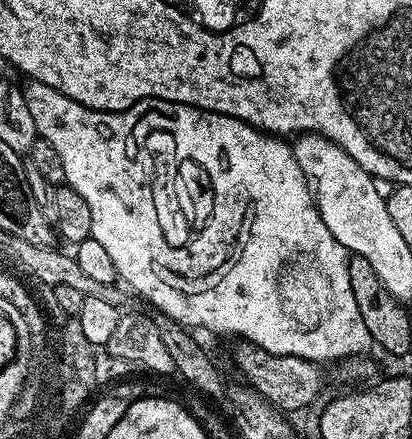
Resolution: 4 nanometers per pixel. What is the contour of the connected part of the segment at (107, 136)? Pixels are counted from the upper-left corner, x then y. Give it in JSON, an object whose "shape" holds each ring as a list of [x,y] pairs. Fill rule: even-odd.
{"shape":[[[29,79],[29,80],[26,80],[26,81],[25,81],[25,82],[24,82],[24,83],[25,83],[25,84],[26,84],[26,85],[23,85],[23,87],[24,87],[24,89],[23,89],[23,92],[24,92],[24,94],[25,94],[25,102],[26,102],[26,103],[27,103],[27,107],[28,107],[28,109],[30,109],[30,110],[31,110],[31,115],[32,115],[32,116],[33,116],[33,118],[34,118],[34,119],[35,119],[35,127],[36,127],[36,128],[37,128],[37,132],[38,132],[38,134],[39,134],[39,137],[40,137],[40,140],[42,140],[42,141],[46,141],[46,142],[47,142],[47,143],[51,143],[51,147],[55,147],[55,152],[56,152],[56,153],[57,153],[57,154],[59,154],[59,159],[60,159],[60,160],[61,160],[61,161],[62,161],[62,163],[63,163],[63,171],[64,171],[64,172],[65,172],[65,184],[66,184],[66,185],[70,185],[70,187],[72,187],[72,188],[73,188],[73,189],[74,189],[74,190],[75,190],[75,191],[79,191],[79,195],[83,195],[83,199],[84,199],[84,200],[85,200],[85,202],[86,202],[86,203],[87,203],[87,207],[91,207],[91,231],[92,231],[92,232],[93,232],[93,235],[92,235],[92,236],[93,236],[93,238],[95,238],[95,240],[97,240],[97,241],[98,241],[98,242],[99,242],[99,243],[100,243],[100,245],[101,245],[101,246],[103,246],[103,248],[104,248],[104,249],[106,249],[106,251],[108,251],[108,252],[109,252],[109,254],[111,254],[111,263],[115,263],[115,271],[116,271],[116,272],[117,272],[117,276],[118,276],[118,278],[120,278],[120,280],[121,280],[121,281],[122,281],[122,282],[124,282],[124,281],[126,281],[126,283],[127,283],[127,284],[129,284],[129,285],[130,285],[130,287],[131,287],[131,288],[133,288],[133,289],[134,289],[134,291],[135,291],[135,292],[137,292],[137,293],[138,293],[138,295],[139,295],[139,296],[141,296],[141,297],[142,297],[142,299],[143,299],[143,300],[145,300],[145,301],[151,301],[151,302],[152,302],[152,303],[153,303],[153,305],[154,305],[154,306],[153,306],[153,307],[152,307],[152,308],[153,308],[153,309],[154,309],[154,310],[157,310],[157,311],[160,311],[160,312],[163,312],[163,313],[166,313],[166,314],[167,314],[167,315],[168,315],[168,316],[169,316],[169,318],[171,318],[171,320],[172,320],[172,321],[177,321],[177,322],[179,322],[179,323],[180,323],[180,324],[181,324],[181,325],[183,325],[183,326],[186,326],[186,327],[194,327],[194,326],[193,326],[193,325],[196,325],[196,327],[197,327],[197,328],[199,328],[199,329],[206,329],[206,331],[207,331],[207,332],[209,332],[209,333],[230,333],[230,335],[231,335],[231,336],[230,336],[230,338],[233,338],[233,339],[244,339],[244,340],[246,340],[246,341],[250,341],[250,342],[251,342],[251,343],[255,343],[255,344],[256,344],[256,345],[257,345],[257,346],[259,346],[259,347],[260,347],[260,349],[266,349],[266,350],[267,350],[267,351],[271,351],[271,352],[272,352],[272,353],[274,353],[274,354],[275,354],[275,355],[295,355],[295,356],[296,356],[296,357],[302,357],[302,358],[303,358],[303,359],[307,359],[307,360],[308,360],[308,361],[311,361],[311,360],[314,360],[314,361],[316,361],[316,362],[318,362],[318,363],[325,363],[325,360],[327,360],[327,359],[328,359],[328,357],[330,357],[330,359],[331,359],[331,360],[333,360],[333,361],[341,361],[341,360],[342,360],[342,361],[341,361],[341,362],[344,362],[344,361],[345,361],[345,360],[346,360],[346,359],[352,359],[352,358],[354,358],[354,357],[356,357],[356,356],[358,356],[358,354],[359,354],[359,355],[361,355],[361,354],[364,354],[364,353],[365,353],[365,352],[366,352],[366,350],[365,350],[365,348],[367,348],[367,347],[368,347],[368,348],[370,348],[370,345],[371,345],[371,338],[370,338],[370,335],[369,335],[369,332],[368,332],[368,331],[367,331],[367,327],[366,327],[366,326],[365,326],[365,325],[363,325],[363,324],[361,324],[361,316],[360,316],[360,315],[359,315],[359,303],[355,303],[355,302],[353,302],[353,298],[354,298],[354,297],[355,297],[355,291],[351,291],[351,275],[350,275],[350,274],[349,274],[349,273],[348,273],[348,271],[347,271],[347,264],[348,264],[348,262],[349,262],[349,259],[350,259],[350,256],[351,256],[351,254],[350,254],[350,253],[348,253],[348,252],[347,252],[347,251],[346,251],[346,250],[345,250],[345,248],[343,248],[343,246],[342,246],[342,245],[340,245],[340,243],[339,243],[339,239],[335,239],[335,235],[331,235],[331,231],[327,231],[327,223],[323,223],[323,222],[322,222],[322,221],[321,221],[321,216],[320,216],[320,215],[319,215],[319,211],[318,211],[318,210],[317,210],[317,203],[316,203],[316,200],[314,200],[314,196],[313,196],[313,191],[312,191],[312,188],[309,188],[309,187],[307,187],[307,182],[306,182],[306,179],[305,179],[305,176],[304,176],[304,175],[302,175],[302,174],[301,174],[301,173],[299,173],[299,172],[298,172],[298,171],[297,171],[297,160],[295,160],[295,159],[294,159],[294,157],[293,157],[293,156],[292,156],[292,155],[291,155],[291,145],[290,145],[290,142],[289,142],[289,141],[288,141],[288,140],[285,140],[285,139],[282,139],[282,138],[281,138],[281,137],[280,137],[280,136],[277,136],[277,135],[270,135],[270,134],[267,134],[267,133],[262,133],[262,132],[261,132],[261,130],[260,130],[260,129],[257,129],[257,128],[255,128],[255,126],[254,126],[254,125],[248,125],[248,124],[247,124],[247,122],[245,122],[245,121],[240,121],[240,120],[239,120],[239,119],[235,119],[235,118],[234,118],[234,117],[232,117],[232,116],[231,116],[231,115],[223,115],[223,114],[222,114],[222,113],[206,113],[206,112],[205,112],[205,110],[203,110],[203,109],[197,109],[197,108],[196,108],[196,107],[194,107],[194,105],[184,105],[184,104],[183,104],[183,103],[179,103],[179,102],[178,102],[178,101],[164,101],[164,100],[163,100],[163,99],[159,99],[159,98],[158,98],[158,97],[147,97],[147,98],[145,98],[145,100],[144,100],[144,101],[137,101],[137,102],[135,102],[135,103],[134,103],[134,104],[133,104],[133,106],[131,106],[131,107],[130,107],[130,108],[129,108],[129,109],[125,109],[125,110],[123,110],[123,112],[121,112],[121,113],[101,113],[101,112],[100,112],[100,111],[98,111],[98,110],[97,110],[97,109],[86,109],[86,108],[84,108],[84,107],[82,107],[82,105],[80,105],[80,104],[79,104],[79,103],[75,103],[75,102],[74,102],[74,101],[70,101],[70,100],[68,100],[68,99],[66,99],[66,98],[65,98],[65,96],[63,96],[63,95],[62,95],[62,94],[61,94],[61,93],[58,93],[58,92],[57,92],[57,89],[56,89],[56,88],[55,88],[55,87],[47,87],[47,86],[46,86],[46,85],[39,85],[39,84],[36,84],[36,82],[35,82],[35,81],[33,81],[33,80],[31,80],[31,79]],[[153,127],[165,127],[165,135],[167,135],[167,134],[169,134],[169,132],[170,132],[170,131],[171,131],[171,130],[172,130],[172,129],[173,129],[173,127],[175,127],[175,129],[177,129],[177,131],[179,131],[179,133],[183,133],[183,135],[185,135],[185,137],[187,137],[187,139],[191,139],[191,141],[193,141],[193,147],[199,147],[199,153],[205,153],[205,155],[207,155],[207,157],[211,157],[211,159],[205,159],[205,155],[197,155],[197,153],[187,153],[187,149],[181,149],[181,147],[176,147],[176,148],[177,148],[177,149],[179,149],[179,151],[167,151],[167,155],[175,155],[175,157],[179,157],[179,159],[167,159],[167,161],[175,161],[175,165],[167,165],[167,171],[164,171],[164,172],[165,172],[165,173],[153,173],[153,171],[155,171],[155,169],[154,169],[154,166],[153,166],[153,165],[143,165],[143,159],[137,159],[137,157],[143,157],[143,139],[147,139],[147,138],[146,138],[146,137],[145,137],[145,135],[147,135],[147,133],[149,133],[149,131],[151,131],[151,129],[153,129]],[[205,163],[211,163],[211,167],[209,167],[209,170],[208,170],[208,171],[206,171],[206,173],[205,173],[205,174],[204,174],[204,173],[202,173],[202,172],[201,172],[201,171],[202,171],[202,169],[204,169],[204,167],[205,167]],[[212,189],[213,189],[213,198],[211,198],[211,199],[210,199],[210,201],[199,201],[199,200],[201,200],[201,199],[202,199],[202,198],[203,198],[203,197],[205,197],[205,196],[207,196],[207,195],[208,195],[208,193],[209,193],[209,192],[211,192],[211,191],[212,191]],[[194,216],[197,216],[197,217],[198,217],[198,218],[199,218],[199,219],[207,219],[207,235],[209,235],[209,241],[205,241],[205,237],[201,237],[201,233],[197,233],[197,241],[201,241],[201,245],[195,245],[195,247],[191,247],[191,249],[186,249],[186,250],[184,250],[184,249],[182,249],[182,248],[181,248],[181,247],[178,247],[178,246],[177,246],[177,245],[176,245],[176,244],[174,244],[174,245],[172,245],[172,243],[171,243],[171,242],[169,242],[169,237],[168,237],[168,235],[167,235],[167,234],[165,234],[165,229],[164,229],[164,227],[163,227],[163,226],[161,226],[161,225],[169,225],[169,224],[171,224],[171,223],[172,223],[172,225],[174,225],[174,226],[177,226],[177,227],[183,227],[183,219],[188,219],[188,218],[189,218],[189,217],[194,217]]]}

